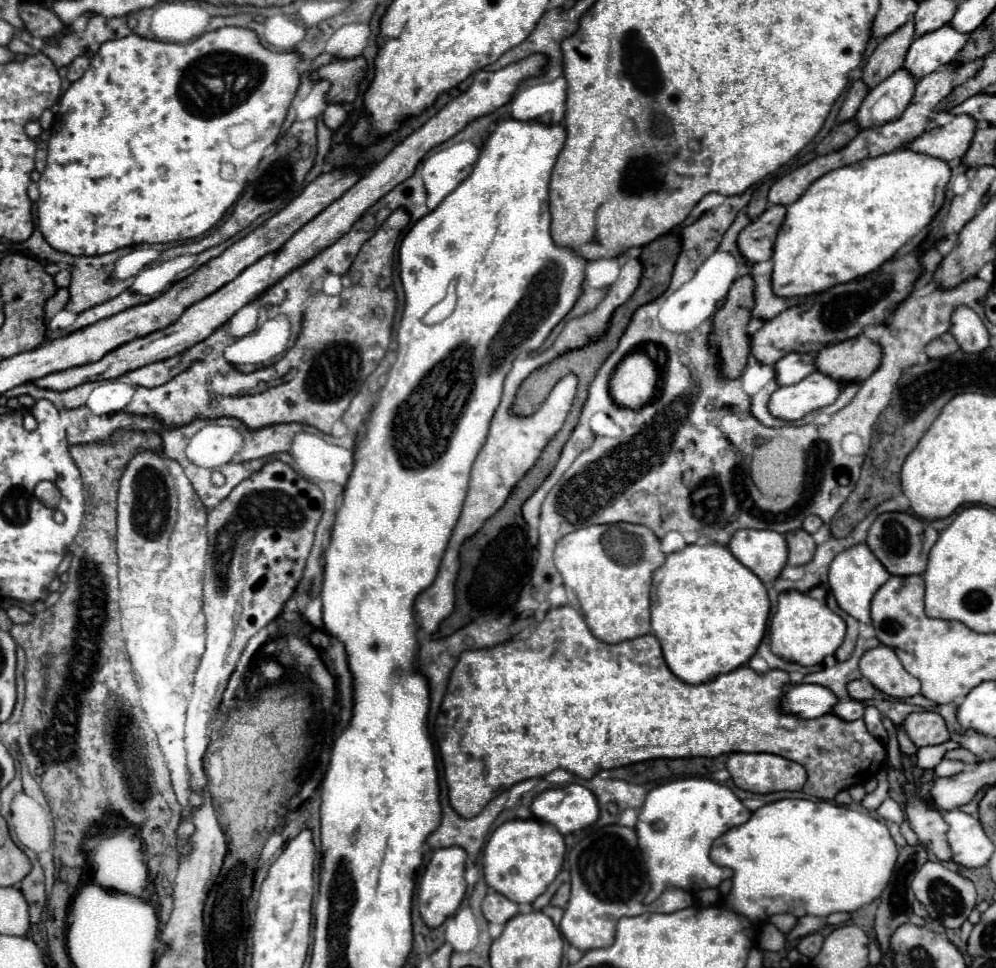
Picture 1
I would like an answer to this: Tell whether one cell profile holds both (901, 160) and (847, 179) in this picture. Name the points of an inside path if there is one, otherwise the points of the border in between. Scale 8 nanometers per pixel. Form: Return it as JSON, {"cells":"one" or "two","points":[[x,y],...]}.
{"cells":"one","points":[[872,172],[859,184]]}

